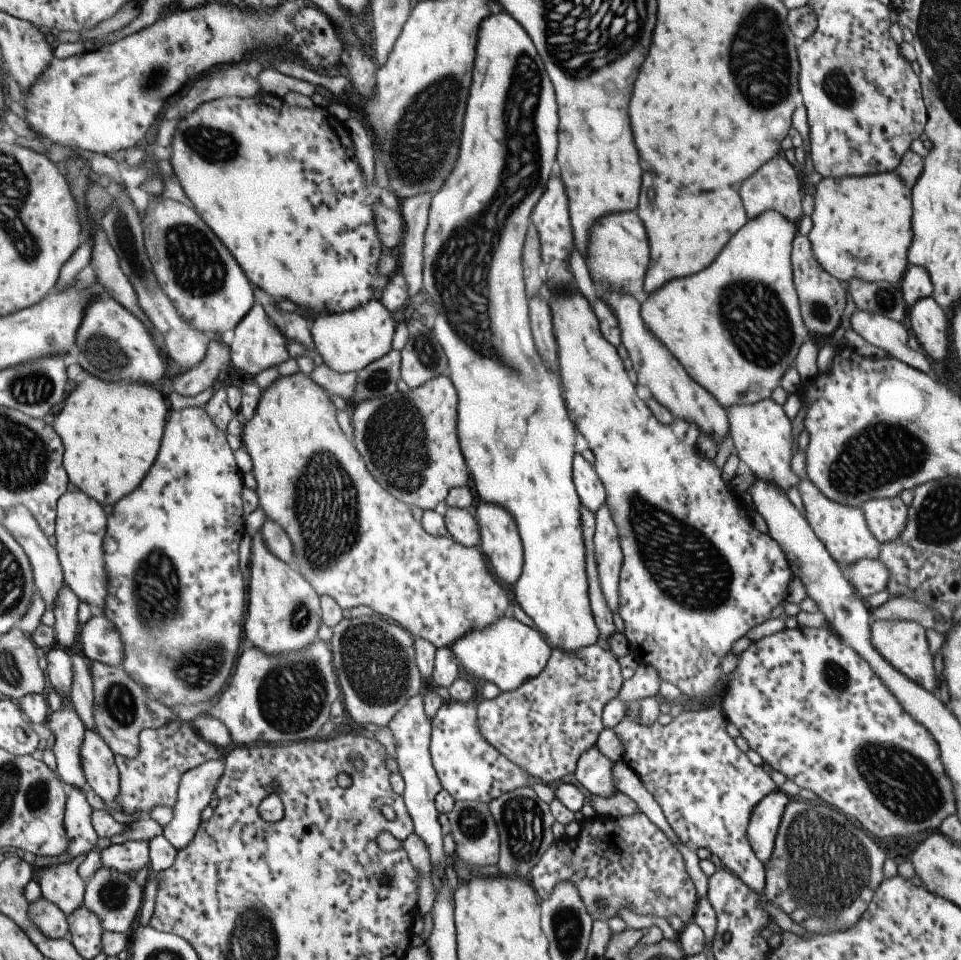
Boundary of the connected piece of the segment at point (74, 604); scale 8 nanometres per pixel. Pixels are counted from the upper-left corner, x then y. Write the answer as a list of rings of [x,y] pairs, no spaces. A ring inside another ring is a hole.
[[[64,584],[62,590],[57,594],[56,602],[52,610],[54,624],[52,630],[54,633],[54,643],[67,652],[75,640],[80,625],[76,620],[77,608],[80,602],[73,595],[72,591]]]

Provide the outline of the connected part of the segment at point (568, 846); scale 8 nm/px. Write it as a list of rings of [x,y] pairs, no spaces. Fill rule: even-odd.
[[[641,812],[629,817],[611,818],[596,815],[592,820],[583,820],[577,836],[574,838],[565,836],[553,840],[549,849],[531,868],[528,875],[528,882],[541,901],[549,897],[558,881],[570,881],[577,888],[585,909],[594,920],[599,918],[606,921],[609,917],[616,916],[619,906],[625,906],[634,914],[656,916],[665,920],[676,915],[685,926],[685,924],[693,922],[697,905],[696,891],[685,873],[680,853],[665,837],[665,834],[651,824],[647,816]],[[600,901],[604,903],[604,907],[598,912],[596,907]]]

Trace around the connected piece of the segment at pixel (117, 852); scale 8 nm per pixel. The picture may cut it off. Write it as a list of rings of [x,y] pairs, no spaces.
[[[145,841],[121,842],[99,852],[102,867],[110,867],[121,873],[133,875],[148,862],[148,844]]]

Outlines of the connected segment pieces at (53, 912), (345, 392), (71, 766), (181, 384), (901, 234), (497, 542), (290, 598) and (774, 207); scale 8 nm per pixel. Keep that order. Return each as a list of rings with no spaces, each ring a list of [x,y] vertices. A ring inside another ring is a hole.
[[[42,897],[28,904],[27,915],[32,924],[49,939],[66,939],[68,920],[57,906],[46,902]]]
[[[323,364],[314,366],[314,370],[308,375],[308,378],[327,393],[339,396],[346,402],[352,398],[356,384],[356,373],[336,374]]]
[[[70,696],[62,700],[65,706],[56,712],[49,711],[45,722],[54,735],[51,747],[57,764],[56,773],[66,785],[85,790],[86,781],[82,772],[79,750],[86,729],[79,721],[76,711],[73,711],[70,706]]]
[[[211,342],[205,359],[173,380],[173,391],[184,397],[193,397],[212,386],[217,374],[229,368],[228,346]]]
[[[910,149],[903,154],[900,164],[890,172],[866,176],[849,176],[839,179],[823,177],[815,186],[811,230],[806,238],[810,243],[810,254],[817,265],[835,280],[849,283],[856,279],[865,283],[885,282],[898,285],[908,265],[906,253],[912,242],[911,233],[911,192],[923,169],[923,158]]]
[[[480,502],[479,506],[472,509],[478,525],[480,540],[479,550],[487,558],[493,576],[507,585],[513,585],[521,575],[522,570],[522,549],[520,539],[514,526],[513,520],[499,506],[492,503]]]
[[[259,531],[251,538],[251,542],[252,552],[245,584],[243,642],[269,657],[303,651],[304,647],[309,647],[317,638],[321,622],[319,596],[295,568],[278,560],[264,548]]]
[[[781,153],[772,160],[765,162],[754,174],[751,174],[749,178],[743,180],[737,186],[737,195],[749,221],[757,219],[761,214],[772,211],[789,223],[796,225],[802,216],[800,199],[803,191],[804,187],[799,185],[793,168]]]

